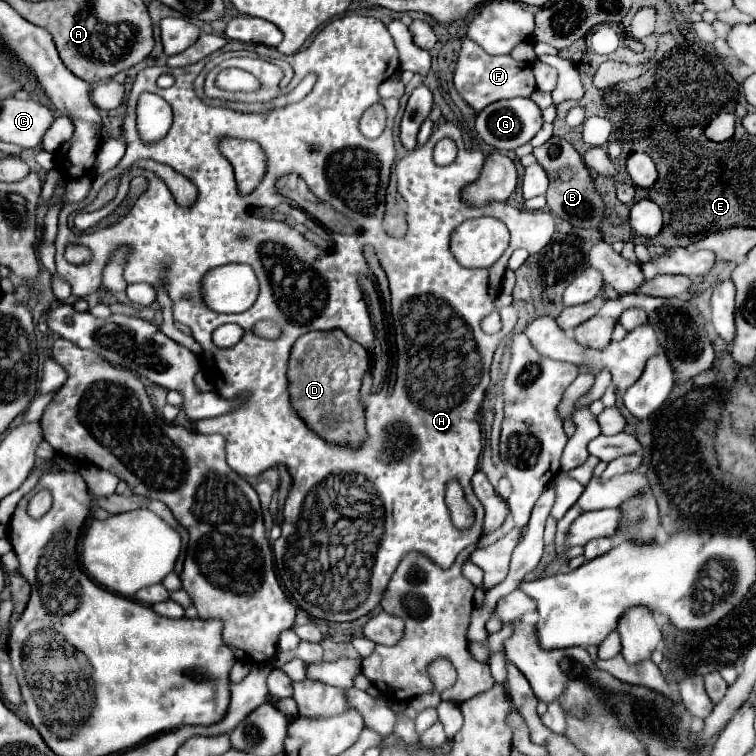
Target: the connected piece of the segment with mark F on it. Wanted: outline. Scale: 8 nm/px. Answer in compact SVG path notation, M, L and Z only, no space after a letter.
M462 38L462 46L460 46L456 68L454 68L454 86L464 98L464 102L470 104L476 112L484 110L488 104L496 100L514 98L514 96L530 96L536 90L530 64L518 62L508 54L490 56L476 42L468 38Z

